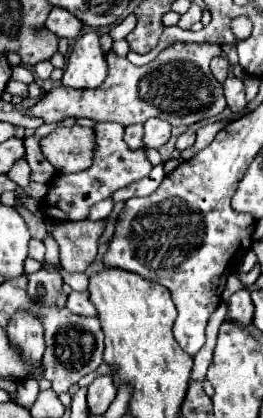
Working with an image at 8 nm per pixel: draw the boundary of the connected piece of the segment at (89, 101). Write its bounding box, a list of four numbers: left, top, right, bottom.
[24,44,226,126]

